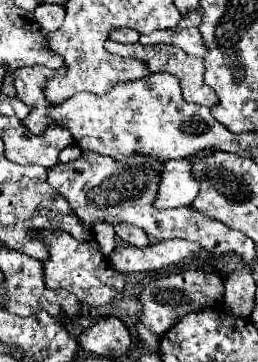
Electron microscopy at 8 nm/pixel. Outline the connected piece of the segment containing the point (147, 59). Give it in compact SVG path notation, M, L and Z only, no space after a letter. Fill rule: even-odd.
M106 41L106 49L110 53L114 53L114 55L142 61L150 69L150 73L172 73L172 75L176 75L180 79L184 101L196 103L196 105L206 105L206 107L218 105L216 93L204 83L204 63L202 63L202 59L196 59L196 57L184 53L182 49L178 49L174 45L142 45L142 43L116 43L116 41Z

